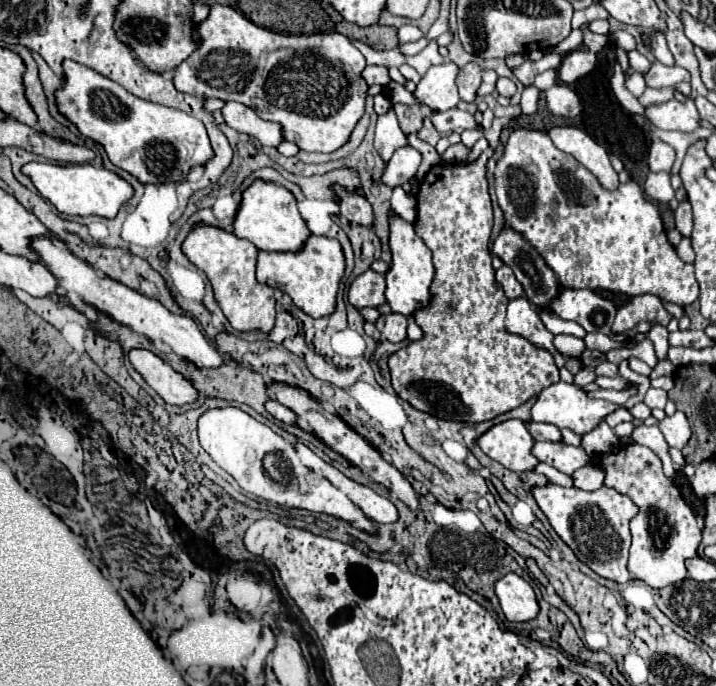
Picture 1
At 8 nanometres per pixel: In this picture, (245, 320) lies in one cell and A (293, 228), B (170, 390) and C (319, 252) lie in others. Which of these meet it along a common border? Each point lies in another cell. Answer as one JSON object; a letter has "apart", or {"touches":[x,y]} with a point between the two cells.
{"A":{"touches":[248,241]},"B":"apart","C":{"touches":[256,276]}}

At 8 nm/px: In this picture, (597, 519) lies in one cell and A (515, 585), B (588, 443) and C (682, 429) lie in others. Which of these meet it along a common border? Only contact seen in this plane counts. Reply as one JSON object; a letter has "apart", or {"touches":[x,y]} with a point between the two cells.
{"A":"apart","B":"apart","C":"apart"}

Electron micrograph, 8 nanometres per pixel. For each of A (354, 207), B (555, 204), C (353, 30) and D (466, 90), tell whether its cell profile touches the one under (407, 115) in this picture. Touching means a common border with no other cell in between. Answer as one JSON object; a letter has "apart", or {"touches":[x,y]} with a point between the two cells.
{"A":"apart","B":"apart","C":"apart","D":"apart"}

